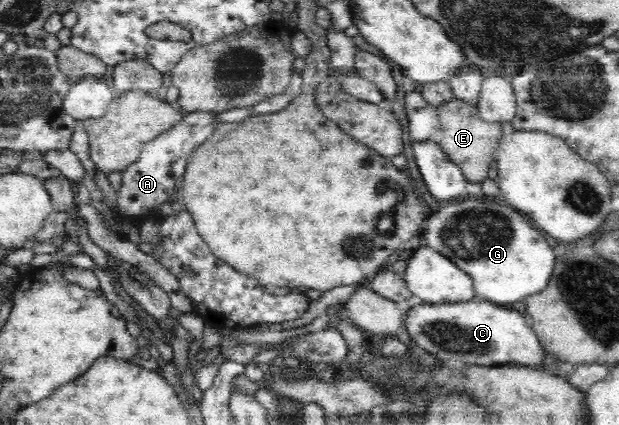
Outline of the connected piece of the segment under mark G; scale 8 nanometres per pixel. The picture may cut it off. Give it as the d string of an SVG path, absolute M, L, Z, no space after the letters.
M468 199L440 208L427 223L424 235L426 245L466 272L472 278L475 293L490 299L492 303L514 303L520 299L524 300L544 289L552 277L556 263L552 245L548 245L548 241L534 227L530 227L528 221L520 217L520 212L512 207L500 205L492 199Z

